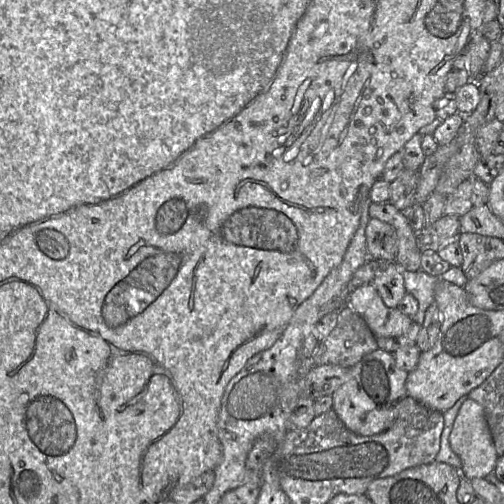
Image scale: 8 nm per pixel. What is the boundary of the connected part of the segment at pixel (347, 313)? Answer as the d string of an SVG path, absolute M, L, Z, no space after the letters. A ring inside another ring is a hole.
M344 306L339 311L339 318L336 327L327 338L318 343L313 355L313 365L337 365L344 368L351 368L365 355L377 350L377 338L371 331L366 321L349 306Z

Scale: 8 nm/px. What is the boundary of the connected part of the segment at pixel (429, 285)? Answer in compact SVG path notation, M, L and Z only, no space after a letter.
M402 270L404 285L407 293L412 294L419 302L418 312L413 317L414 321L421 325L424 322L426 310L435 302L435 287L439 277L431 276L420 270Z

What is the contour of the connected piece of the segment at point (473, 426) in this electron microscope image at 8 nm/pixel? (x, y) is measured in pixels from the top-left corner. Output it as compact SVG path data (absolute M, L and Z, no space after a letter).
M467 398L459 409L449 436L451 449L461 460L460 472L463 478L471 480L474 478L485 478L494 472L498 459L497 451L492 435L485 418L483 407Z

